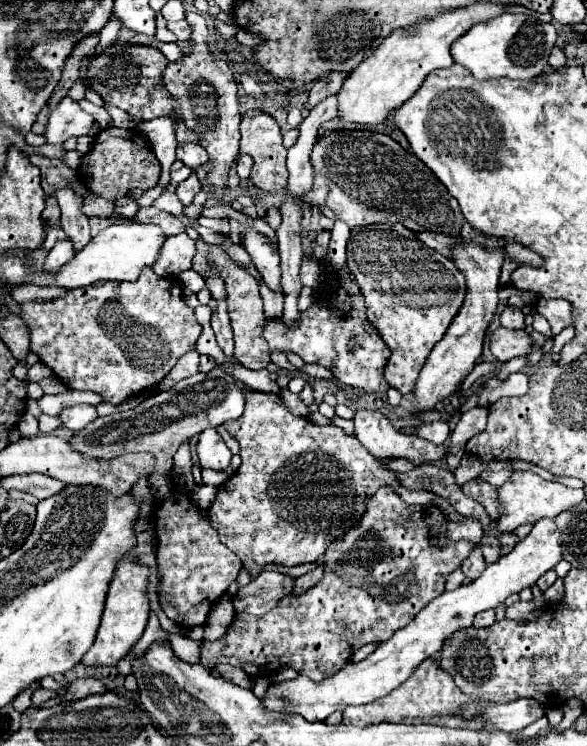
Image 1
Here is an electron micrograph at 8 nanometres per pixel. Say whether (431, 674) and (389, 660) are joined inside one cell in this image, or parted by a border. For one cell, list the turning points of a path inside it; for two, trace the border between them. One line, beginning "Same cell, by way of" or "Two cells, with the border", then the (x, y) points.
Two cells, with the border (343, 712), (347, 707), (366, 705), (383, 698), (385, 695), (391, 694), (391, 691), (394, 691), (401, 683), (404, 683), (423, 661), (437, 656)

